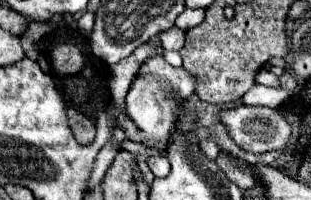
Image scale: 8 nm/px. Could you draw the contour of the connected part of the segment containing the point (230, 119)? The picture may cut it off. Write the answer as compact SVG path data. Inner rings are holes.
M238 105L218 113L218 121L226 125L232 141L256 155L280 149L282 141L292 137L292 125L280 115L278 109L270 107L248 107Z

